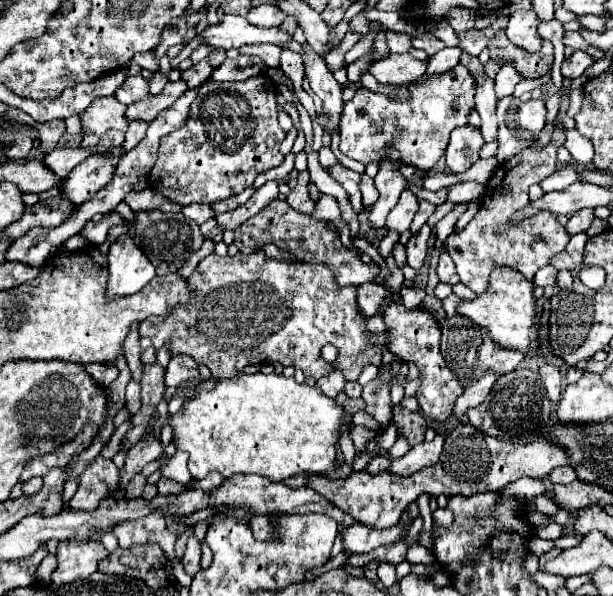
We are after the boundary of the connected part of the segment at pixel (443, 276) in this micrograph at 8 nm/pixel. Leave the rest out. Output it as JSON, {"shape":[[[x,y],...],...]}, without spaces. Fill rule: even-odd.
{"shape":[[[443,251],[442,254],[440,254],[440,262],[438,262],[438,266],[436,266],[436,274],[438,274],[440,282],[450,285],[455,285],[460,282],[454,262],[447,251]]]}

